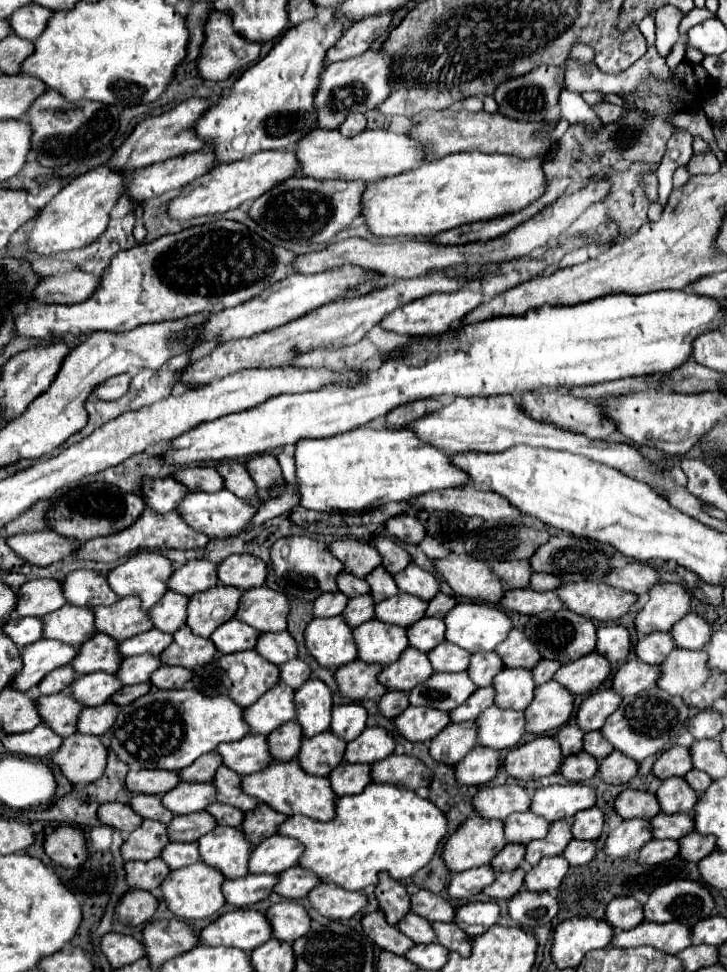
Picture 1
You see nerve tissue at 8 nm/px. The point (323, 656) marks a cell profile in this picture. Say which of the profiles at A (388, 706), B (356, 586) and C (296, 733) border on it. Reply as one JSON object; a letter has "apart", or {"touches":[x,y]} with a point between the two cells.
{"A":"apart","B":"apart","C":"apart"}

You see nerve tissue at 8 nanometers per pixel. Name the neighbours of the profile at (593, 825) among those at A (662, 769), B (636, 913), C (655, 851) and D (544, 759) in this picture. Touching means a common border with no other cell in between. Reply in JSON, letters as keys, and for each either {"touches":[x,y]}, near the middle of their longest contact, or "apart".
{"A":"apart","B":"apart","C":"apart","D":"apart"}

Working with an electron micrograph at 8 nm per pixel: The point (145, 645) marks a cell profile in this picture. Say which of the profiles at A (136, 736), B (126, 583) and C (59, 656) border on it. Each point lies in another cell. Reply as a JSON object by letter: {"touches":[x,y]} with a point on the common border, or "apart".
{"A":"apart","B":"apart","C":"apart"}

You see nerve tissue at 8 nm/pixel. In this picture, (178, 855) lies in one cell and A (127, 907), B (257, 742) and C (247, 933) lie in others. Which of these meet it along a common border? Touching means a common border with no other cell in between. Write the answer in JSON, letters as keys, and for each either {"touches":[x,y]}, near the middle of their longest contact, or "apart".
{"A":"apart","B":"apart","C":"apart"}

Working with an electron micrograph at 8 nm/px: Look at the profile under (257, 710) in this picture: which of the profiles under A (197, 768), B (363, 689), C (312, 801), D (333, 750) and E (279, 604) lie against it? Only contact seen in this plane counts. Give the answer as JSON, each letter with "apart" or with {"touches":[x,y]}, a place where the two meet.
{"A":"apart","B":"apart","C":"apart","D":"apart","E":"apart"}

